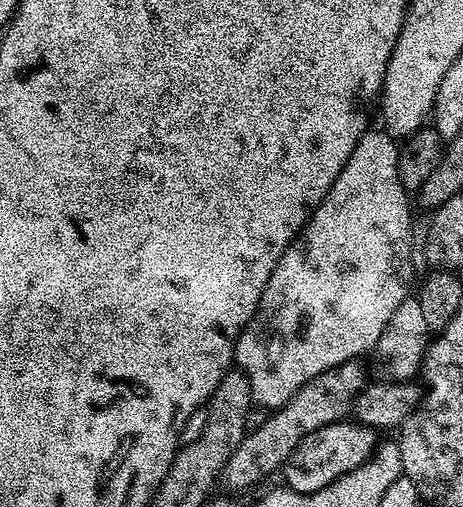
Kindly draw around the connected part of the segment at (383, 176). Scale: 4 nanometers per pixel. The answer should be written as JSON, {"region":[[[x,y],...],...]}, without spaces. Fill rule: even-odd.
{"region":[[[364,132],[357,146],[353,146],[353,154],[341,174],[337,174],[337,182],[333,182],[329,194],[325,194],[306,226],[287,247],[281,262],[277,262],[261,294],[259,309],[235,343],[234,363],[249,378],[252,401],[264,410],[289,402],[317,374],[363,358],[367,348],[378,349],[389,318],[412,295],[415,260],[411,257],[409,192],[399,177],[400,145],[390,135],[379,132]]]}

